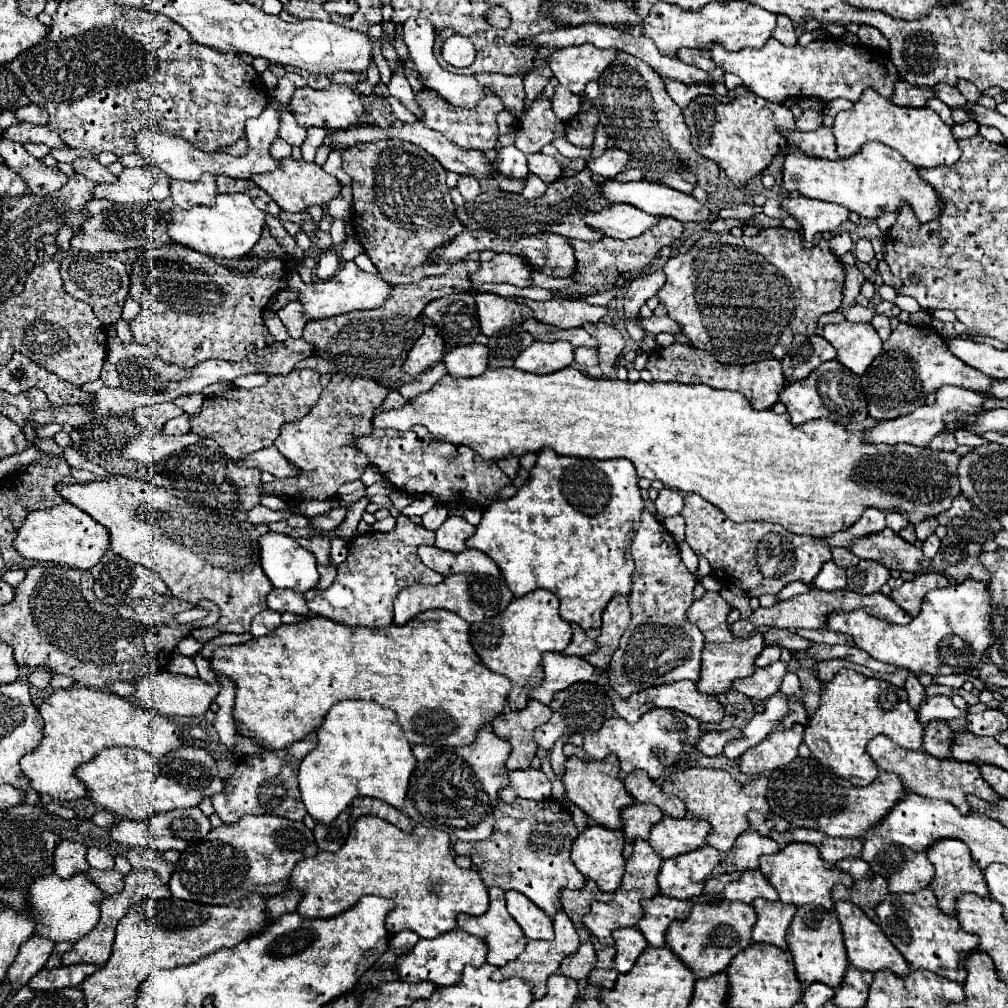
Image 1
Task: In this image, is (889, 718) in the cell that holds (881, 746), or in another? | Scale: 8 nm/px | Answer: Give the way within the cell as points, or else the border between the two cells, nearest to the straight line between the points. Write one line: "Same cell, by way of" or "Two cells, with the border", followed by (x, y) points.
Two cells, with the border (880, 772), (877, 764), (869, 757), (866, 750), (866, 746), (873, 737), (883, 734), (890, 737), (903, 749), (922, 750)

